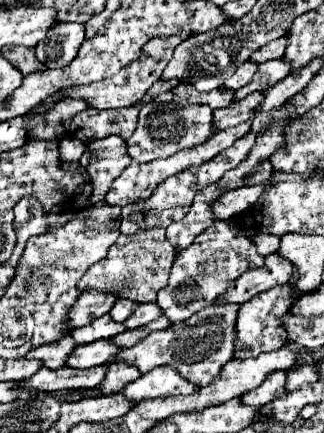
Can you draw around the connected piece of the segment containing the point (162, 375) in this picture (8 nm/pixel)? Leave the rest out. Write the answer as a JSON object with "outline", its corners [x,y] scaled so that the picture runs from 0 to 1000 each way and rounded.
{"outline":[[[481,848],[469,861],[432,866],[420,880],[383,889],[370,898],[370,912],[389,921],[426,931],[451,921],[488,921],[488,917],[531,917],[531,912],[580,912],[611,898],[568,871],[556,871],[531,848]]]}

